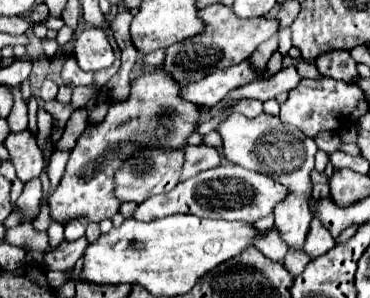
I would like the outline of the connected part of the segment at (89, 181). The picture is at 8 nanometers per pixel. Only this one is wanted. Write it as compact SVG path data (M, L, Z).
M164 72L140 76L132 82L130 98L126 102L112 102L108 116L100 124L84 130L72 150L58 188L48 200L56 222L72 218L100 222L104 218L112 218L120 206L114 196L114 172L120 168L124 158L130 158L138 148L186 146L186 138L196 130L200 110L198 106L182 100L178 92L180 84Z

